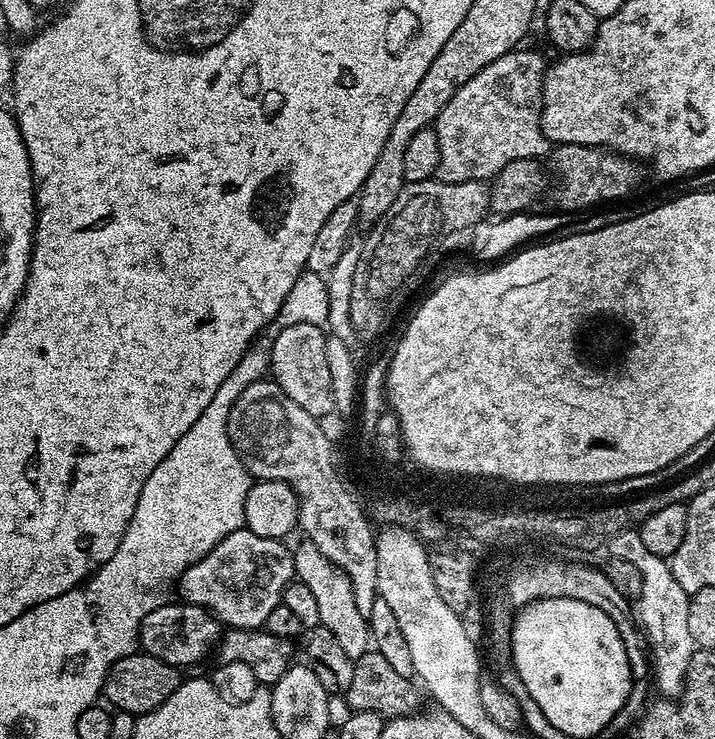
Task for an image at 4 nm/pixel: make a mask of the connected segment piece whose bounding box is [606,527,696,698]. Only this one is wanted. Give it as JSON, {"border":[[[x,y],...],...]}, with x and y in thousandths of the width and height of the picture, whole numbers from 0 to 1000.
{"border":[[[894,716],[873,717],[850,728],[853,754],[870,755],[892,771],[898,782],[898,798],[892,808],[895,839],[909,881],[912,920],[923,939],[934,945],[950,943],[957,935],[958,912],[973,881],[964,846],[966,805],[943,783],[938,762],[927,752],[910,748],[899,737]]]}

